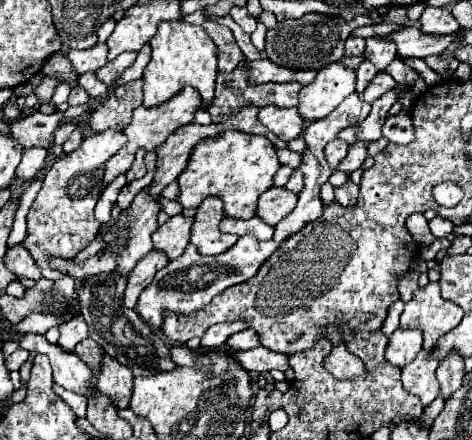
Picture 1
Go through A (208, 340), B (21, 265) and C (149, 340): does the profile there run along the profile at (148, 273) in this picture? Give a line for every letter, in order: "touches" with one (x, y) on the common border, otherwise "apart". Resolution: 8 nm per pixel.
A: apart
B: apart
C: touches (124, 295)

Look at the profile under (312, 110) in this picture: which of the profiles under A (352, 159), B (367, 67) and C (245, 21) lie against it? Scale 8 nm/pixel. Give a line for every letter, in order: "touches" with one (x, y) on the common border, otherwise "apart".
A: apart
B: touches (355, 80)
C: apart

